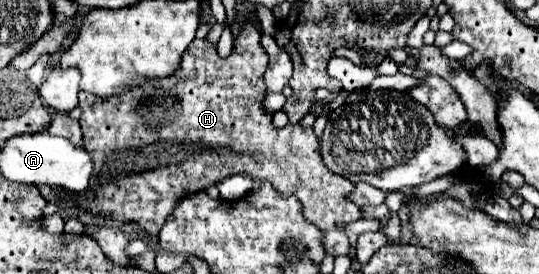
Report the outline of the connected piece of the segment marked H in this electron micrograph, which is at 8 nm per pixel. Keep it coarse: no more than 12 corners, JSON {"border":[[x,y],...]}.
{"border":[[252,20],[168,78],[80,92],[80,208],[150,236],[256,164],[348,254],[362,218],[312,128],[274,128]]}

